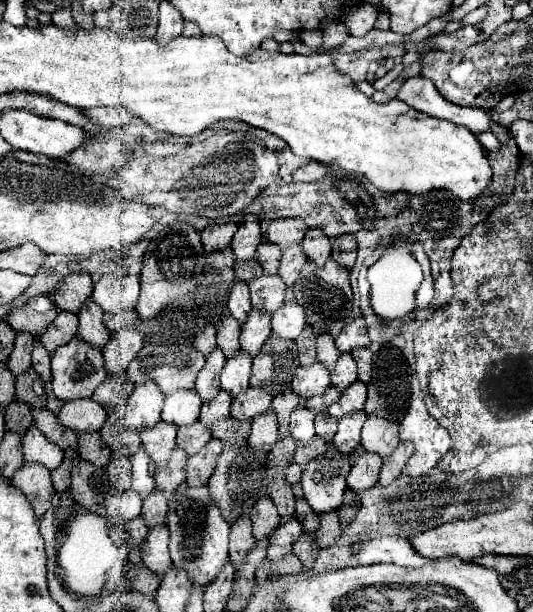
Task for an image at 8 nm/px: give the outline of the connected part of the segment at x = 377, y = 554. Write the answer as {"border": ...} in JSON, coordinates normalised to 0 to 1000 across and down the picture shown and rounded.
{"border":[[[711,877],[692,884],[681,900],[670,907],[670,917],[677,923],[700,923],[700,920],[741,920],[756,926],[794,926],[809,920],[809,913],[786,907],[779,897],[771,897],[767,881],[745,881],[745,877]]]}

